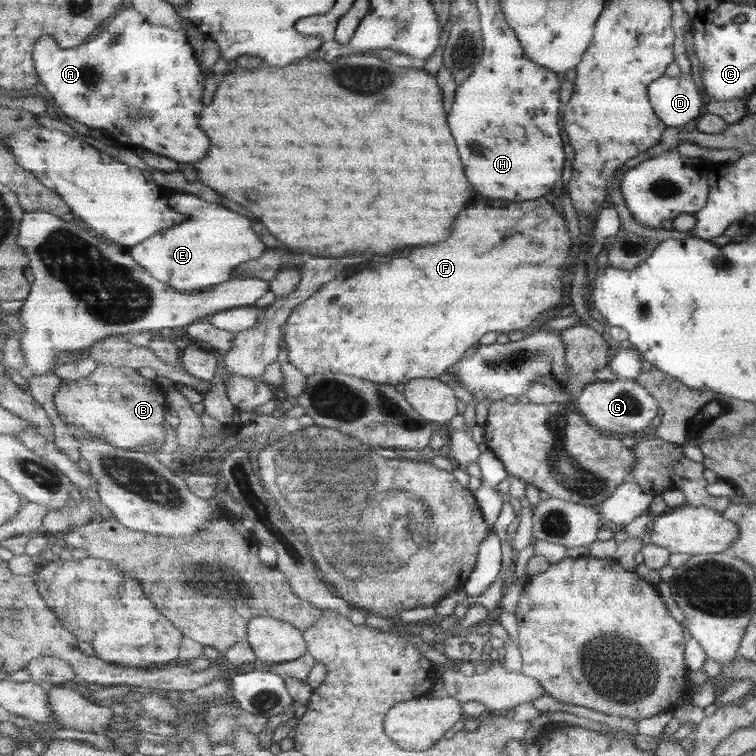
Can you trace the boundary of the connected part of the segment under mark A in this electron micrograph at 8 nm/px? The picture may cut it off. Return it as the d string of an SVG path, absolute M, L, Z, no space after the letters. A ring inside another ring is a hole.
M132 6L115 14L112 23L96 40L78 48L62 48L52 34L42 36L36 42L34 58L42 84L55 98L56 108L61 114L86 124L90 129L98 128L108 137L117 138L128 146L140 145L182 163L203 161L210 152L210 138L204 130L200 130L206 76L196 57L196 50L192 50L192 44L183 31L155 26ZM138 109L144 109L146 116L142 116Z

